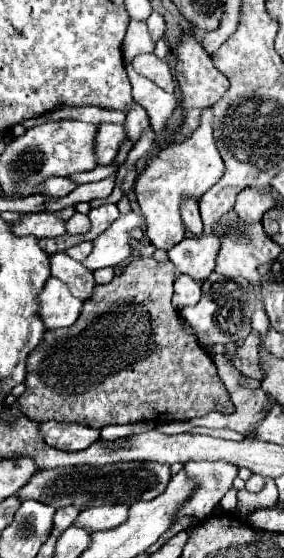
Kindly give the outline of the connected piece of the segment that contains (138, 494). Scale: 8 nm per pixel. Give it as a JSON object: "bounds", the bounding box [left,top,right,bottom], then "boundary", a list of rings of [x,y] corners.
{"bounds":[17,462,169,508],"boundary":[[[119,462],[105,468],[63,468],[63,470],[51,470],[51,472],[35,472],[31,480],[17,492],[19,500],[27,498],[39,498],[39,502],[55,504],[55,508],[63,506],[77,506],[77,508],[89,508],[89,506],[101,506],[101,504],[135,504],[139,500],[153,500],[161,492],[165,492],[169,484],[169,466],[159,462]]]}

